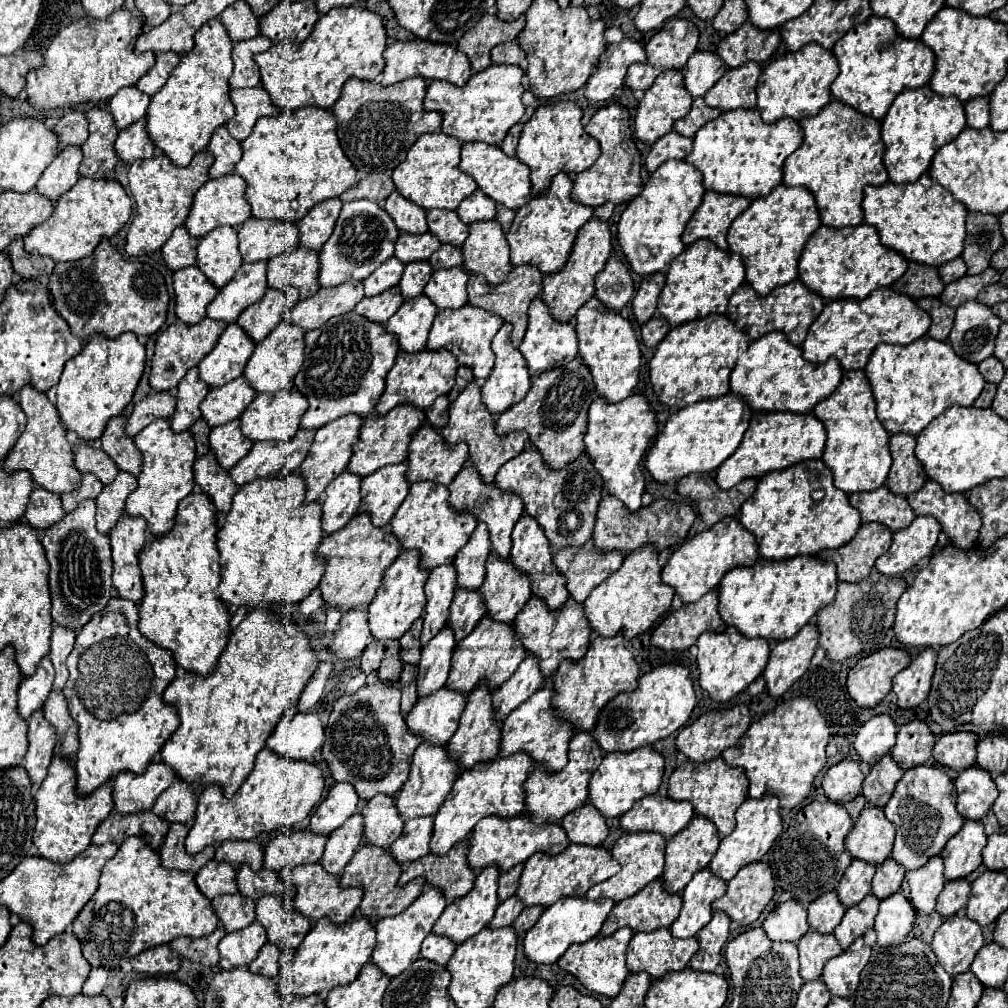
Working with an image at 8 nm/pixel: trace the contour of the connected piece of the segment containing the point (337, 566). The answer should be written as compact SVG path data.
M367 512L355 514L343 530L327 534L319 546L319 554L327 558L327 568L319 584L327 606L339 606L343 612L347 612L369 604L381 584L383 570L393 564L401 550L403 546L397 536L393 536L393 532L385 532L383 528L375 528Z

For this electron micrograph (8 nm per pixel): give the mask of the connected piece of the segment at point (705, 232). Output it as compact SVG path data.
M707 192L703 196L703 204L691 216L685 232L683 242L685 246L693 244L695 240L707 238L715 242L721 250L727 250L727 232L731 222L747 210L751 204L745 196L725 196L717 192Z

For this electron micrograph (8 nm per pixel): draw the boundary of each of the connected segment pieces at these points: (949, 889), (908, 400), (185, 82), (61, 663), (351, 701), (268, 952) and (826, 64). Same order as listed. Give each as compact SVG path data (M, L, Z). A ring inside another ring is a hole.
M951 880L945 884L941 894L937 896L937 912L943 918L949 918L953 914L963 912L967 900L969 900L971 886L967 880Z
M923 336L905 346L879 344L871 354L865 374L873 386L877 418L887 432L917 436L933 418L951 406L971 406L981 394L985 380L977 364L957 356L949 342Z
M219 18L209 20L195 34L195 46L181 56L165 86L151 98L147 112L147 132L153 142L177 166L187 166L193 156L207 148L217 126L223 126L235 112L229 96L229 78L233 70L233 42Z
M55 624L53 636L51 636L51 652L49 652L49 658L53 660L53 666L57 672L55 682L53 682L53 690L61 690L65 686L65 680L69 676L65 660L73 652L73 644L75 644L75 630Z
M377 680L371 686L361 686L355 694L345 694L333 704L329 724L325 728L323 758L335 782L349 782L355 786L359 798L373 798L377 794L397 794L407 782L409 766L415 748L423 742L413 734L401 714L401 686L389 680Z
M267 942L257 958L247 966L253 974L263 974L263 976L279 976L279 958L281 958L281 948L277 948L277 944Z
M811 42L805 44L797 52L787 52L775 60L771 60L759 78L757 84L757 106L765 124L773 124L779 118L793 118L801 120L805 116L817 114L829 100L831 100L831 82L839 74L839 64L831 50Z

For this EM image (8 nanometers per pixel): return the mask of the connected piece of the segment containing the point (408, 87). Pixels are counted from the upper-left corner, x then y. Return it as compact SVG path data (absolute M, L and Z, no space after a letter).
M413 76L391 86L361 78L349 78L345 82L339 100L333 104L333 114L337 116L337 136L341 140L341 148L357 170L369 174L373 170L383 172L397 168L397 164L405 160L411 144L419 138L421 130L427 132L421 124L430 127L430 132L440 128L442 115L423 108L425 90L427 82L421 76Z

